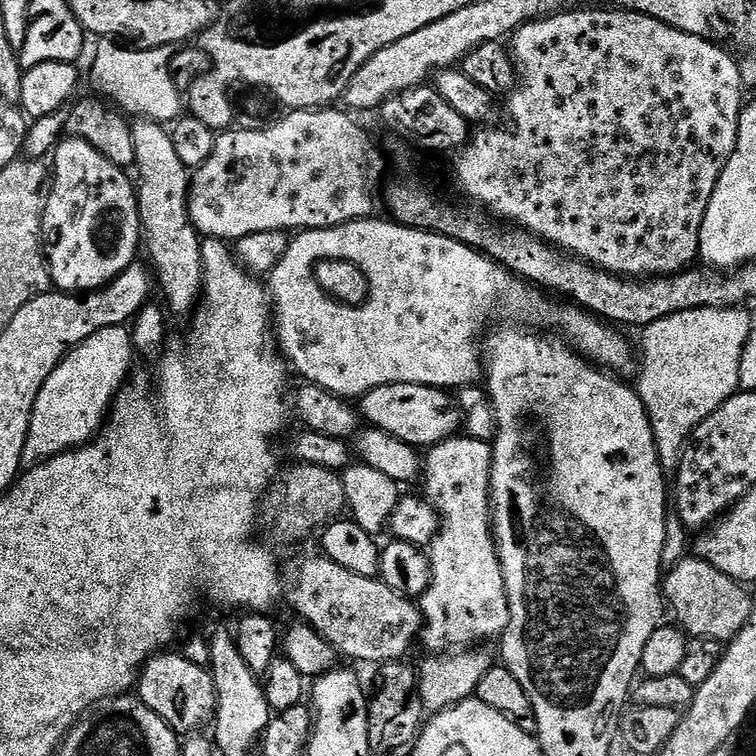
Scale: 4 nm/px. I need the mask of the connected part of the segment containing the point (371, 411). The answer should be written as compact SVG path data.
M387 384L359 397L358 411L367 425L411 444L417 450L427 450L461 431L459 409L448 396L447 391L421 384Z

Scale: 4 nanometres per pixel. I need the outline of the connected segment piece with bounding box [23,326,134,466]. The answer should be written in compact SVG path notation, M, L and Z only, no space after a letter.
M110 326L90 334L46 378L30 418L23 463L35 466L63 452L71 452L96 439L115 399L125 387L124 379L132 368L132 334L127 327Z

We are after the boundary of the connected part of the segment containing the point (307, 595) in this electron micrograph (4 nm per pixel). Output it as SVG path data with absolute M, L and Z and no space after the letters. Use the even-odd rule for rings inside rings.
M317 554L317 556L312 556L309 560L304 560L301 564L296 564L293 566L289 572L285 573L284 576L284 592L286 596L290 596L290 604L294 611L297 612L299 619L303 623L307 624L308 627L312 628L313 631L322 637L326 642L330 642L330 646L336 649L337 653L341 657L349 656L352 660L365 660L368 664L376 664L376 666L383 666L391 663L392 661L403 661L405 659L407 652L412 648L412 640L414 644L414 639L416 636L416 631L419 629L420 625L420 609L409 597L404 596L400 592L395 592L390 586L386 586L384 581L374 577L374 576L363 576L362 574L353 574L351 570L342 570L342 566L338 566L333 562L333 560L328 559L327 556L323 554Z

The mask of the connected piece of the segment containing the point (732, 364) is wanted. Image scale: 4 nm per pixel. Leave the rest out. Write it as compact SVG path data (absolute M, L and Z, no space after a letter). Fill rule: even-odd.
M744 306L682 310L682 314L670 314L643 329L644 357L639 357L640 381L634 387L650 418L664 469L675 469L694 429L740 388L738 366L746 338L754 330L748 310Z

